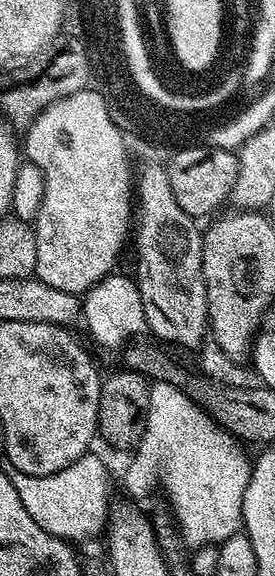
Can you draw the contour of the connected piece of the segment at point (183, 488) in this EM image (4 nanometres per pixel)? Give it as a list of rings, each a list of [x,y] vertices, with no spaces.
[[[153,381],[149,386],[144,433],[123,473],[123,487],[133,498],[143,498],[147,491],[158,483],[164,465],[165,489],[173,507],[171,513],[182,542],[191,549],[205,545],[220,545],[236,529],[244,526],[242,505],[252,466],[239,448],[240,444],[230,434],[218,429],[213,419],[198,408],[184,390],[171,383]]]

